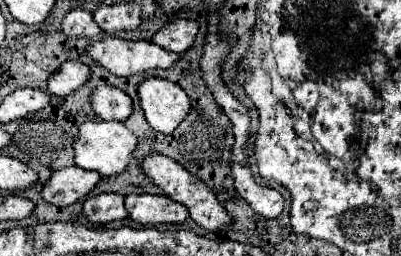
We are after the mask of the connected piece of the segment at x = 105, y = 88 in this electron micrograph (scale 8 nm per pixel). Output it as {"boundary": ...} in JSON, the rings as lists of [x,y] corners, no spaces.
{"boundary":[[[99,85],[91,91],[89,103],[103,121],[125,121],[131,115],[131,99],[125,91],[111,87],[111,85]]]}

